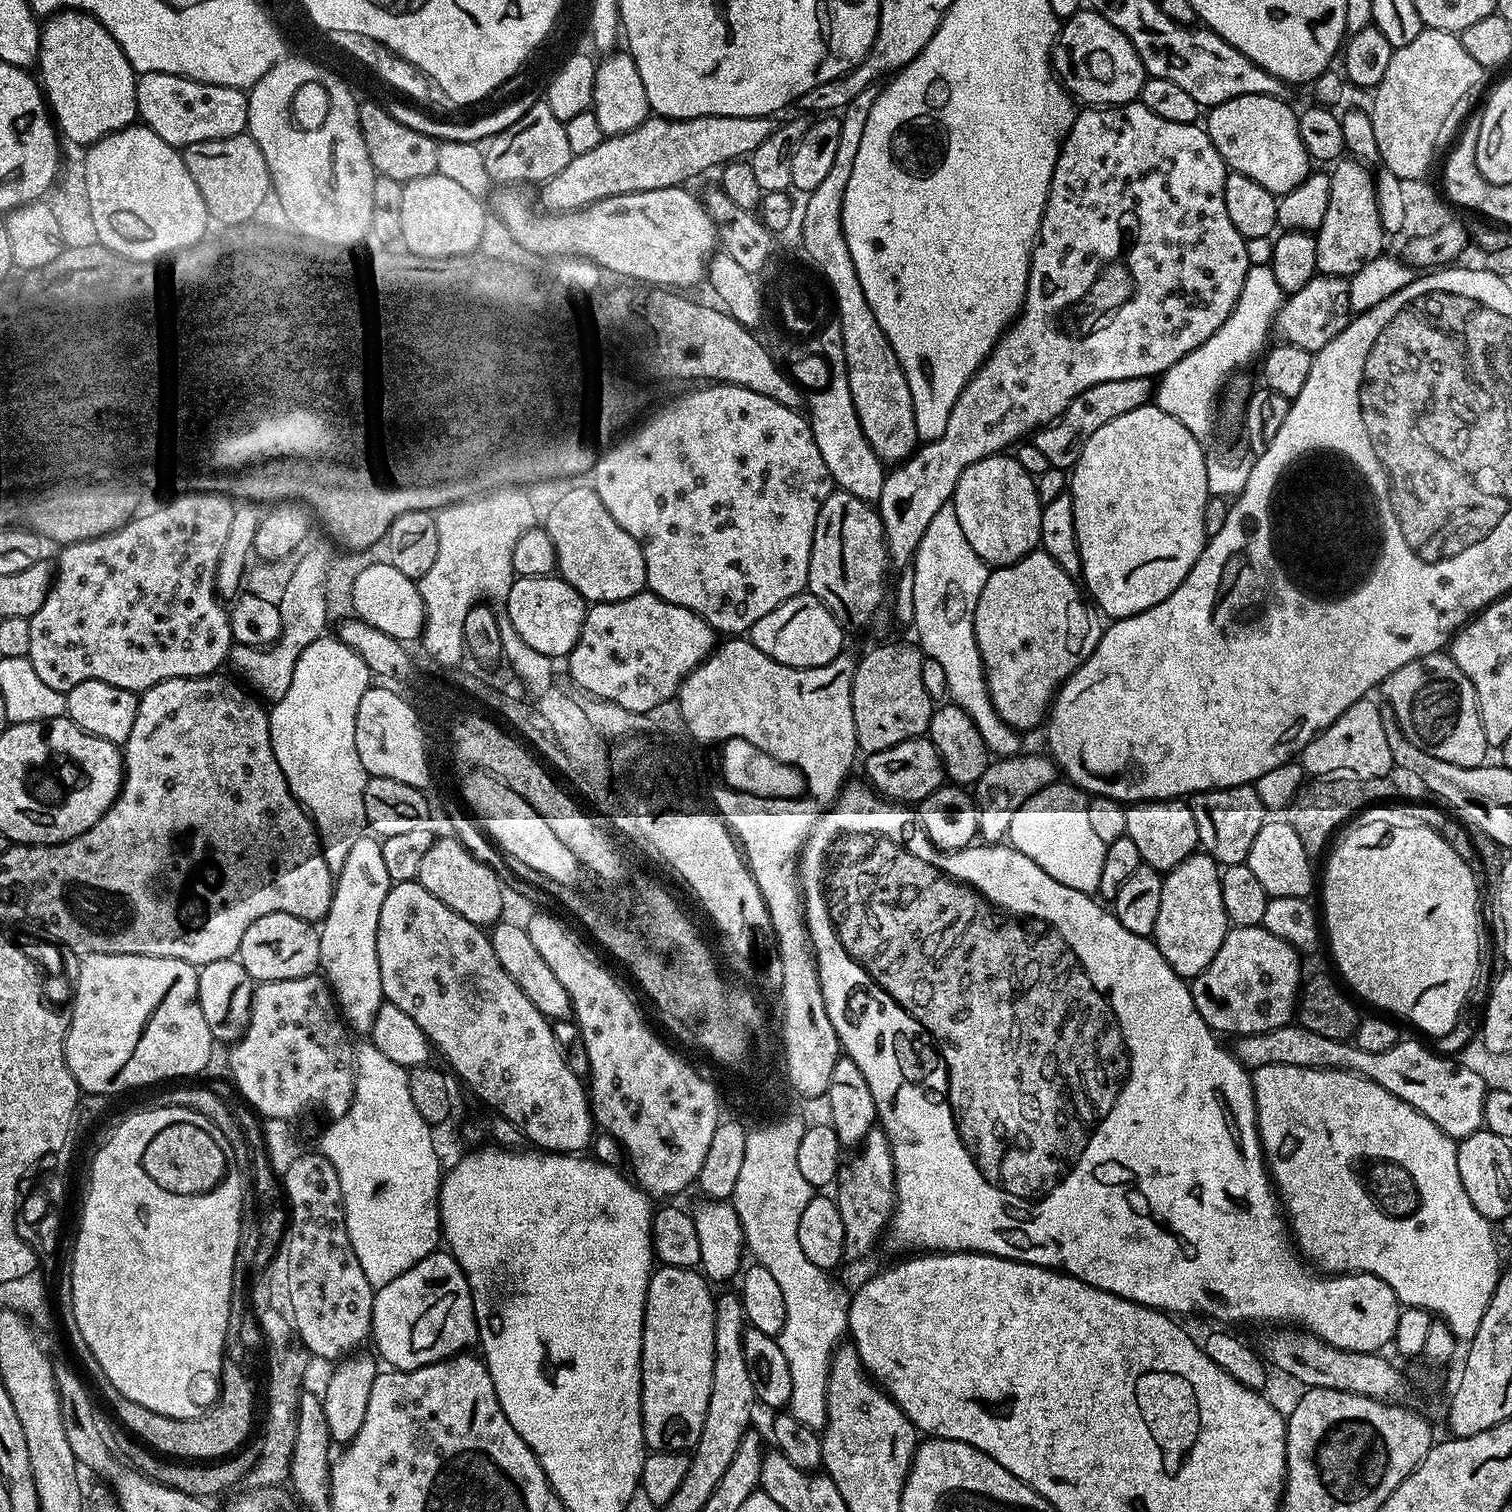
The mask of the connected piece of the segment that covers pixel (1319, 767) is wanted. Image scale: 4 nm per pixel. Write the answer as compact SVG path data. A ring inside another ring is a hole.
M1365 698L1354 702L1328 728L1323 728L1298 757L1305 773L1309 777L1334 774L1346 770L1363 776L1388 776L1393 762L1390 756L1389 743L1382 728L1379 706L1375 699Z

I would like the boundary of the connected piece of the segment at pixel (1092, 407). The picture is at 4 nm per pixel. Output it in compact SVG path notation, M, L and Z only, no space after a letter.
M1149 377L1118 378L1114 382L1098 382L1098 386L1090 386L1090 390L1082 390L1070 406L1043 428L1034 433L1034 443L1042 454L1046 454L1049 465L1054 468L1071 470L1076 467L1076 459L1082 454L1082 446L1094 434L1094 430L1106 426L1106 422L1114 422L1118 414L1130 414L1130 410L1138 410L1143 404L1149 403L1154 396L1154 384Z

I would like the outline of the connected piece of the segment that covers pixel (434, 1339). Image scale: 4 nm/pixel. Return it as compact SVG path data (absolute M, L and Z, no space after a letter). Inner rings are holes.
M437 1250L431 1252L426 1258L422 1258L422 1262L418 1262L414 1266L410 1266L410 1270L406 1270L402 1274L398 1274L398 1278L394 1278L386 1286L375 1289L372 1297L372 1335L371 1339L376 1340L376 1348L380 1351L379 1359L385 1360L387 1367L392 1370L399 1370L401 1372L409 1372L415 1368L421 1368L427 1364L438 1364L447 1361L450 1356L459 1356L471 1344L475 1345L478 1340L478 1333L476 1330L476 1315L474 1314L474 1306L472 1305L472 1291L468 1285L468 1279L464 1276L464 1271L458 1266L458 1262L453 1258L451 1252L447 1250Z

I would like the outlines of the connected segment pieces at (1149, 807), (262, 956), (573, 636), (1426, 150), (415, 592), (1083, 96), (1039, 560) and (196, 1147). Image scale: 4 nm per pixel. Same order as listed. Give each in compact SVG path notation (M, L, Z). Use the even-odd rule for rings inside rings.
M1136 802L1126 807L1126 830L1124 835L1138 846L1143 863L1149 864L1161 874L1177 868L1185 858L1197 851L1200 839L1198 826L1194 826L1194 814L1184 802Z
M266 914L242 934L238 959L256 982L310 976L320 968L320 937L309 921L290 914Z
M559 575L550 576L516 576L513 585L510 586L509 596L506 601L506 615L513 623L514 630L518 632L519 638L526 642L531 649L539 654L551 658L566 658L574 650L578 638L582 634L584 625L584 613L586 611L586 601L580 597L578 590L570 586Z
M1425 28L1418 38L1414 38L1414 42L1395 49L1390 66L1386 66L1386 74L1382 74L1380 83L1374 89L1376 97L1370 107L1374 138L1378 138L1379 163L1384 164L1383 167L1402 182L1422 179L1431 170L1436 155L1441 151L1440 156L1455 141L1469 113L1473 111L1472 103L1481 99L1485 91L1484 76L1486 69L1478 66L1478 62L1466 54L1466 46L1462 46L1459 35L1454 32Z
M389 562L368 564L353 578L352 608L351 611L357 617L398 641L416 642L421 639L425 613L417 581L411 580L410 577L396 570Z
M1091 10L1083 11L1076 12L1068 21L1066 19L1063 21L1052 50L1053 72L1077 101L1085 100L1083 102L1085 105L1115 106L1133 103L1139 97L1146 79L1144 63L1138 58L1130 38L1126 38L1122 30L1115 28L1102 14Z
M1037 550L1018 562L989 571L986 586L982 586L982 594L978 594L978 606L974 610L974 634L984 663L984 680L988 684L994 710L1000 720L1011 728L1025 730L1036 728L1039 724L1041 727L1056 691L1070 678L1070 674L1074 674L1074 670L1078 670L1078 666L1082 666L1082 662L1086 662L1086 658L1090 658L1090 654L1094 654L1094 646L1098 646L1102 631L1101 617L1082 595L1078 584L1076 589L1076 584L1077 581L1062 570L1062 566L1058 566L1050 554Z
M194 1123L177 1127L170 1135L161 1135L159 1139L150 1142L143 1151L142 1170L146 1170L146 1174L150 1174L150 1178L162 1186L162 1190L193 1196L209 1192L220 1183L230 1168L227 1155L229 1153L218 1139L215 1128Z

